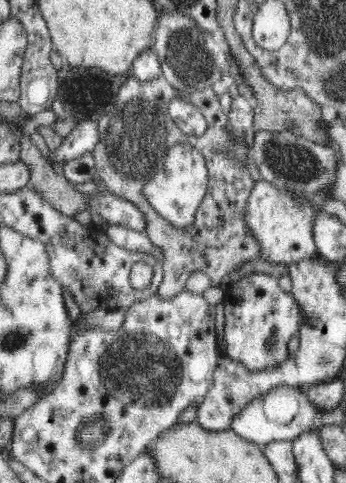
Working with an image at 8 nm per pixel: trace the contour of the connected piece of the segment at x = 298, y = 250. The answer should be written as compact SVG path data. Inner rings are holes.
M266 180L257 181L248 201L244 214L245 226L256 235L260 243L260 258L271 264L286 264L317 257L316 243L313 240L313 221L322 210L311 198L296 194L296 190L280 190Z

